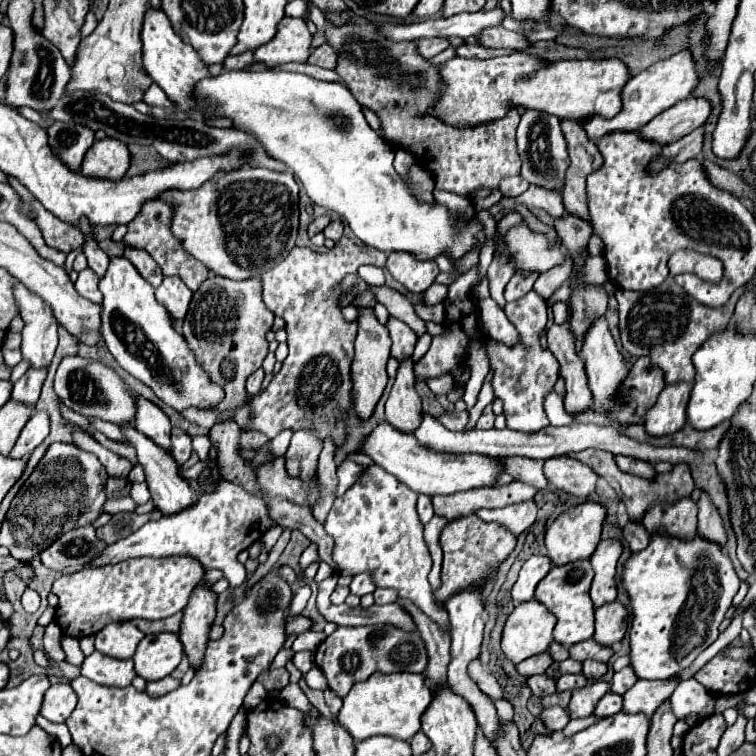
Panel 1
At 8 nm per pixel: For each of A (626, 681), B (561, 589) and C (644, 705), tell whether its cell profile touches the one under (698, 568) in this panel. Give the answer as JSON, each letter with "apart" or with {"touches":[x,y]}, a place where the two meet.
{"A":{"touches":[633,672]},"B":"apart","C":{"touches":[655,679]}}

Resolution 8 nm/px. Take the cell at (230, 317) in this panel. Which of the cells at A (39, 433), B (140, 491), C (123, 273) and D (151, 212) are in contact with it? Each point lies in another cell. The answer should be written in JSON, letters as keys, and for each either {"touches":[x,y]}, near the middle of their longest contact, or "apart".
{"A":"apart","B":"apart","C":{"touches":[203,367]},"D":{"touches":[201,283]}}

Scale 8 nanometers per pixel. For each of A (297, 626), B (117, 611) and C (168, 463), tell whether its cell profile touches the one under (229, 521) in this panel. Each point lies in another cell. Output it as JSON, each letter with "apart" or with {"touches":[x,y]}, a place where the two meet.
{"A":"apart","B":{"touches":[152,557]},"C":{"touches":[183,508]}}

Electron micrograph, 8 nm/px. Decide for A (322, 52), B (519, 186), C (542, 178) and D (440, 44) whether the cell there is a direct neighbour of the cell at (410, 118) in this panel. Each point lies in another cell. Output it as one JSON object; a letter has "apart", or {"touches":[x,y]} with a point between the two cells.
{"A":{"touches":[336,51]},"B":{"touches":[507,176]},"C":{"touches":[516,145]},"D":{"touches":[418,51]}}

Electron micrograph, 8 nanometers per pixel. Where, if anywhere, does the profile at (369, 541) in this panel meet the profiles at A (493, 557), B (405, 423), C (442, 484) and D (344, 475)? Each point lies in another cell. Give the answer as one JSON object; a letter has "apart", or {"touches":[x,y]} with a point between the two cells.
{"A":{"touches":[436,600]},"B":"apart","C":{"touches":[396,478]},"D":{"touches":[352,485]}}

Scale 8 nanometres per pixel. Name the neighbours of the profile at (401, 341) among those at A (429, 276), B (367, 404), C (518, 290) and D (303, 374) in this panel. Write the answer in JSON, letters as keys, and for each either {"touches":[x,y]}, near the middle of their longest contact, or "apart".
{"A":"apart","B":{"touches":[390,339]},"C":"apart","D":"apart"}

